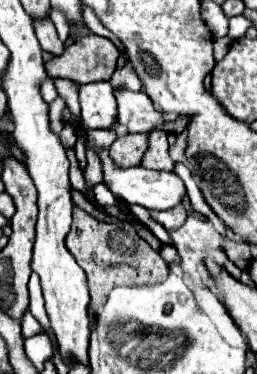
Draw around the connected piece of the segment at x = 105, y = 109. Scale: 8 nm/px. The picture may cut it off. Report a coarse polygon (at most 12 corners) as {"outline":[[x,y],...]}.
{"outline":[[109,82],[79,88],[81,120],[109,130],[117,102]]}

